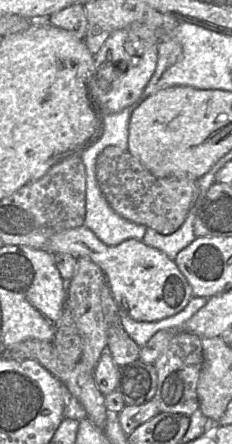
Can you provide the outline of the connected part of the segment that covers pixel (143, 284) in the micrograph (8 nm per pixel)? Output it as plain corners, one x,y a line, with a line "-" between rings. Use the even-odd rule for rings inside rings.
82,225
54,234
44,249
51,254
66,253
75,258
88,257
96,263
105,273
122,314
137,321
159,321
173,316
183,310
193,297
192,288
175,261
142,240
127,239
110,246

